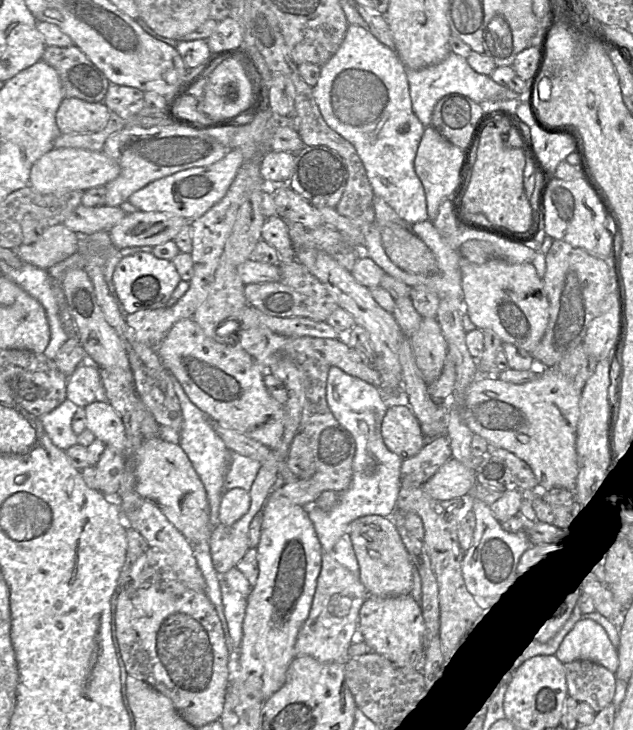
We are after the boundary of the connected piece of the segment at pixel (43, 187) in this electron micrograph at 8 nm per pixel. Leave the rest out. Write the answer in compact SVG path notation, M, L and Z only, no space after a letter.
M54 148L41 156L31 167L29 185L35 191L48 194L70 190L85 191L104 186L120 173L119 164L103 151L89 151L77 148Z

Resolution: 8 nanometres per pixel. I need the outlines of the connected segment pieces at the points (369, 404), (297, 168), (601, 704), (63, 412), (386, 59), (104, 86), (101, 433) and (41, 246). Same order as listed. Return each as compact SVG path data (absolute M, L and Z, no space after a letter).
M334 366L330 367L328 372L326 399L335 419L351 433L355 440L353 475L348 489L338 493L339 502L331 511L324 512L312 505L308 508L308 516L313 523L323 552L334 551L335 559L350 572L359 576L360 569L348 534L349 527L357 518L368 515L392 519L392 515L398 510L397 499L401 488L403 460L384 444L381 426L388 406L381 398L378 388Z
M306 146L295 154L294 171L289 187L316 208L332 207L340 201L347 182L343 158L327 146Z
M590 661L564 664L567 694L577 702L588 704L599 713L613 702L616 675Z
M68 398L57 408L40 417L42 425L52 443L66 450L78 443L78 435L72 430L72 418L79 406Z
M349 24L340 48L321 67L320 78L312 90L327 125L355 147L374 196L383 198L409 224L427 220L424 187L414 169L414 160L426 127L413 111L407 68L396 51L382 44L369 30Z
M46 46L42 60L57 71L64 97L104 101L110 82L77 46Z
M97 401L85 406L84 409L87 429L106 446L113 446L127 455L130 452L130 443L124 423L112 405L108 401Z
M64 224L45 227L32 244L11 249L23 262L47 270L79 249L80 235Z

